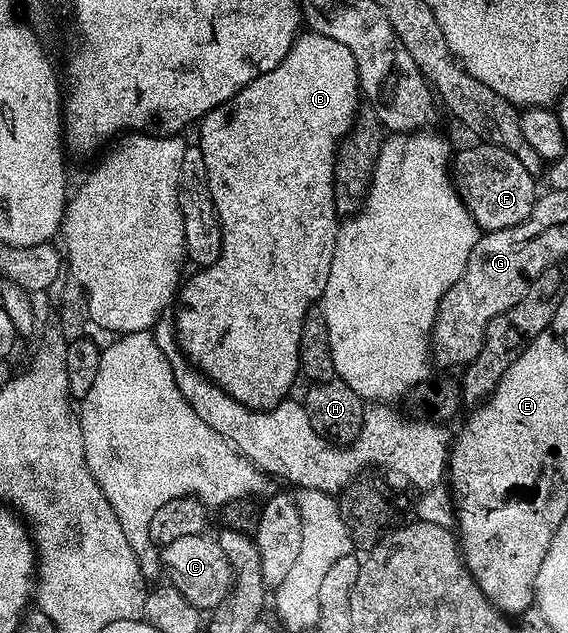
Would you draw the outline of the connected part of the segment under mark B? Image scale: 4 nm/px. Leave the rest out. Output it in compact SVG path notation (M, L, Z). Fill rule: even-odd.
M302 32L295 37L288 56L284 56L284 60L280 60L280 64L276 64L272 72L256 76L256 80L240 88L240 92L236 92L232 100L212 108L212 112L205 114L202 121L197 123L196 145L204 152L206 179L210 181L210 195L218 207L218 219L222 225L222 247L220 256L211 266L195 269L193 271L195 274L181 283L176 294L178 311L172 314L172 321L181 353L186 355L190 365L249 410L270 410L273 406L287 401L289 394L286 393L293 388L294 381L300 378L298 365L300 328L306 313L321 299L324 284L328 284L328 272L332 272L332 252L336 248L336 236L340 225L340 217L333 206L334 160L338 146L352 130L356 115L359 113L358 98L360 102L356 60L352 60L352 52L348 52L348 48L340 44L340 40L332 40L332 36Z

